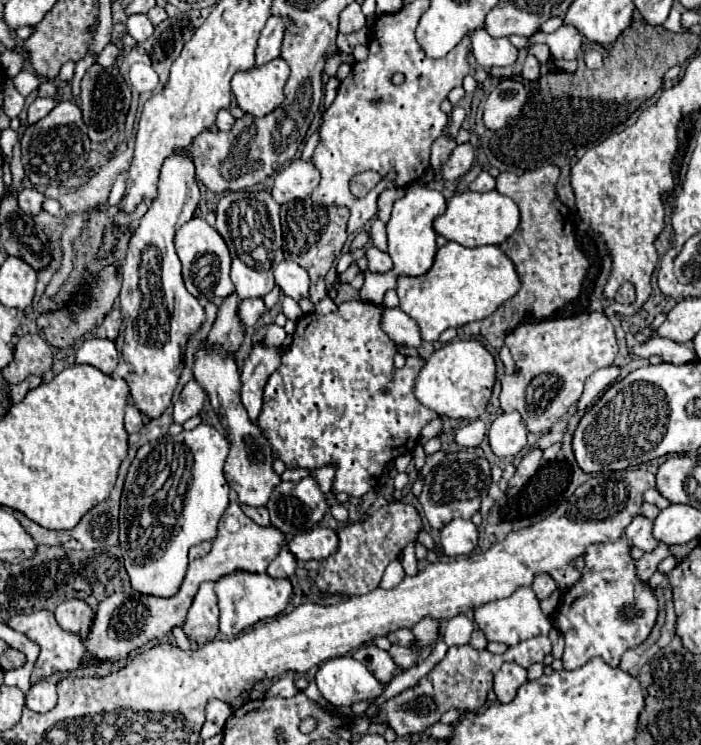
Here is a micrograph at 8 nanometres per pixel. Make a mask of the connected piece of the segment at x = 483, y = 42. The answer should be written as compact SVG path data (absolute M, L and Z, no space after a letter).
M475 29L471 33L471 41L473 41L473 55L481 67L487 67L487 69L495 65L505 67L517 61L519 51L505 37L495 39L485 29Z

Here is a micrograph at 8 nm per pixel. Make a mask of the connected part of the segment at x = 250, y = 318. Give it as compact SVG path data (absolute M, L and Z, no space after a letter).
M243 299L239 301L239 317L241 317L241 323L247 327L247 325L255 325L257 319L265 313L265 303L263 299Z

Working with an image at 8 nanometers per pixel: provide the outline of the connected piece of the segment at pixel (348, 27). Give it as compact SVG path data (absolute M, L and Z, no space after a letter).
M349 3L341 13L339 13L339 31L341 33L355 33L365 27L365 15L361 13L359 3Z

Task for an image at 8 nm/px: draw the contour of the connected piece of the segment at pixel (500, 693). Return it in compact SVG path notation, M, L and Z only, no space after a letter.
M503 663L503 667L495 673L495 695L501 703L513 701L517 689L527 681L527 669L517 663Z

